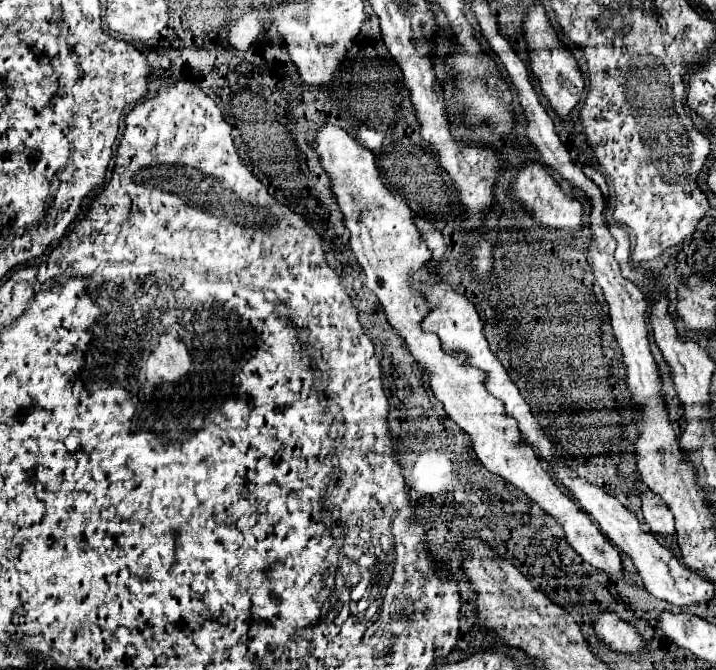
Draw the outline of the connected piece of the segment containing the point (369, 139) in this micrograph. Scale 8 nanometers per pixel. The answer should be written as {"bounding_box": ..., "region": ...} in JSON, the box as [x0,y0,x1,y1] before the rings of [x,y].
{"bounding_box":[357,126,383,152],"region":[[[361,126],[361,128],[359,128],[357,138],[359,138],[359,142],[361,142],[365,148],[375,150],[375,152],[381,148],[381,142],[383,142],[383,134],[381,134],[381,132],[369,130],[369,128],[365,128],[365,126]]]}

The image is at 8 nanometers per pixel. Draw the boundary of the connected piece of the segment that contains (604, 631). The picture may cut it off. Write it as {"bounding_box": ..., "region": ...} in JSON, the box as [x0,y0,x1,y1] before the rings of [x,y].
{"bounding_box":[595,610,645,654],"region":[[[607,610],[595,616],[595,634],[615,652],[639,654],[645,648],[645,642],[635,632],[635,628]]]}

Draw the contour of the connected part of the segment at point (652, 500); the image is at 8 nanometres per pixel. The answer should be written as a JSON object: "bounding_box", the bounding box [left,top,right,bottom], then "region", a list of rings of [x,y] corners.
{"bounding_box":[643,490,675,536],"region":[[[645,490],[643,492],[643,516],[647,526],[653,532],[659,534],[667,534],[673,536],[675,534],[675,522],[673,522],[673,514],[669,512],[669,508],[665,506],[663,500],[659,500],[659,496],[653,490]]]}

